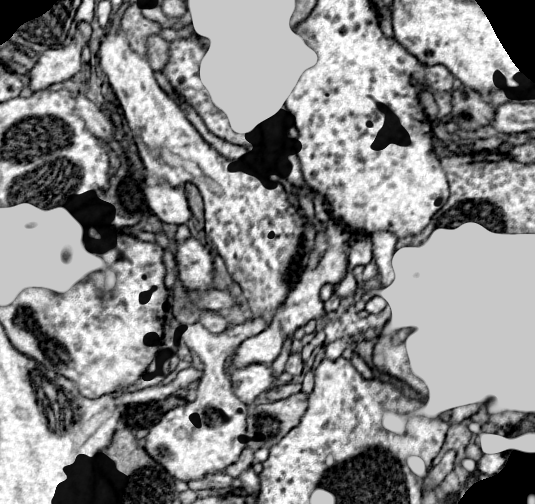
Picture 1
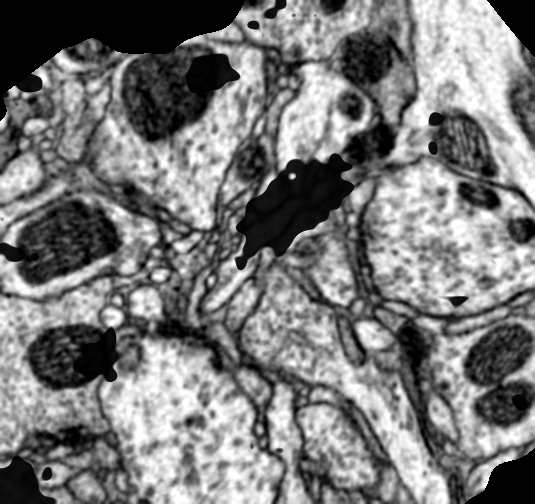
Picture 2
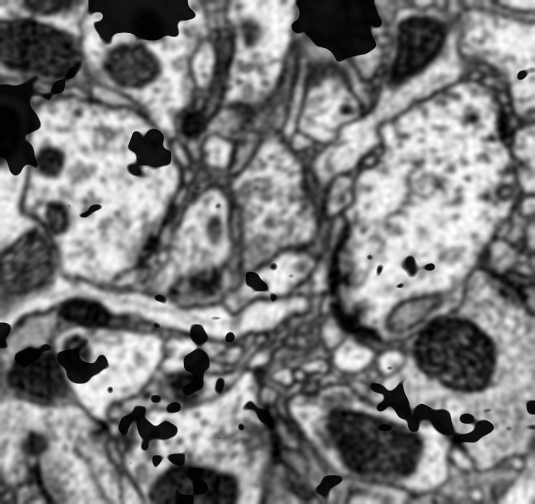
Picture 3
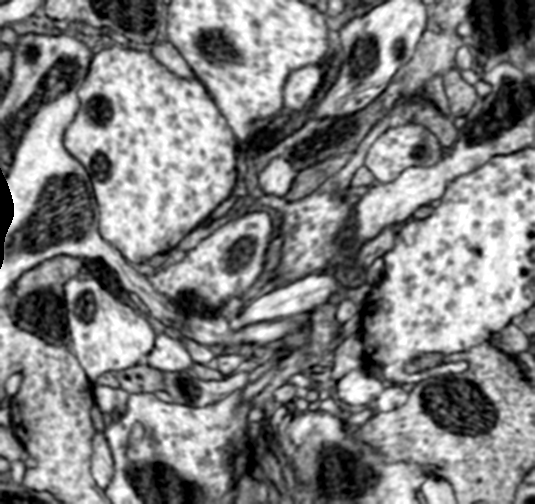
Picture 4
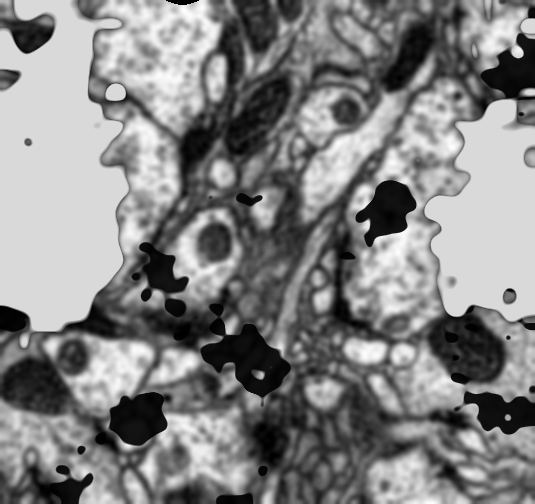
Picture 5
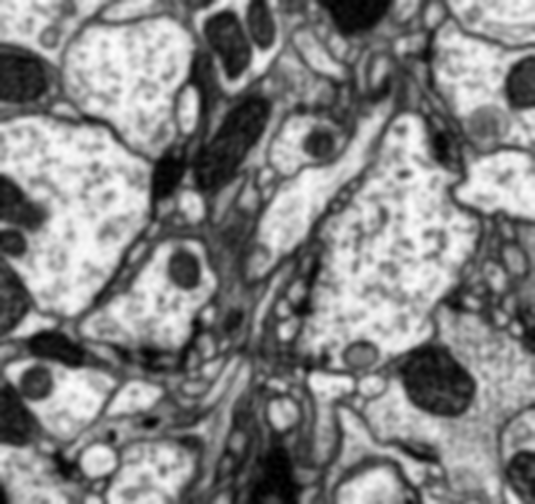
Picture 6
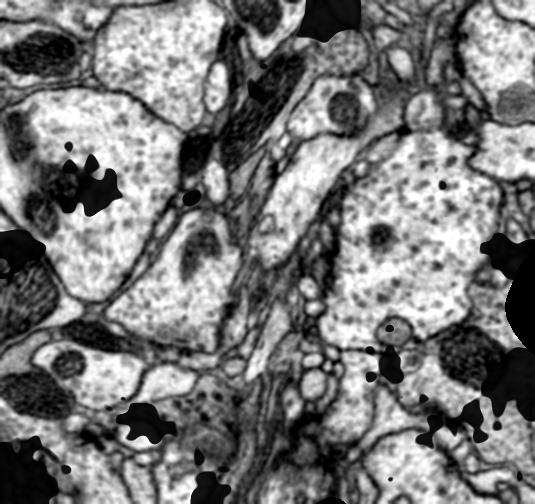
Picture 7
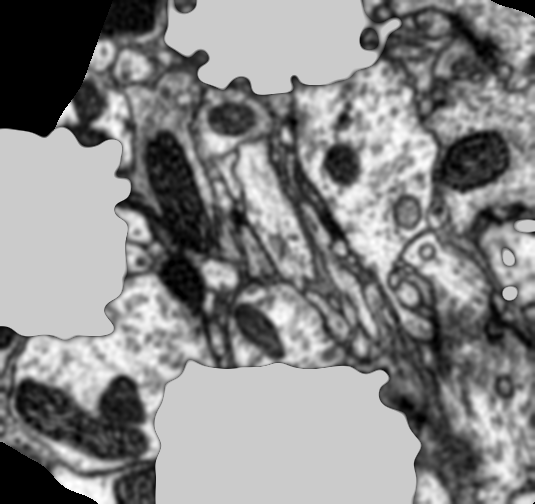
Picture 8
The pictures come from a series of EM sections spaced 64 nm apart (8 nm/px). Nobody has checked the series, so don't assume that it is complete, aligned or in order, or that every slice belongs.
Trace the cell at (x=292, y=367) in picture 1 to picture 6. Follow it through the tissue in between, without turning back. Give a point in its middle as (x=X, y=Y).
(x=210, y=371)

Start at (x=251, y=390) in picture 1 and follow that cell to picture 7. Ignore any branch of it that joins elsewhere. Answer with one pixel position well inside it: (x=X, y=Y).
(x=169, y=379)

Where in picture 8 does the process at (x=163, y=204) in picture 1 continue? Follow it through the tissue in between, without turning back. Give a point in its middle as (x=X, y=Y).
(x=224, y=277)

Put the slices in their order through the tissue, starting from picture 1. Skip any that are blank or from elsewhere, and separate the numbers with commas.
1, 2, 3, 4, 5, 6, 7, 8

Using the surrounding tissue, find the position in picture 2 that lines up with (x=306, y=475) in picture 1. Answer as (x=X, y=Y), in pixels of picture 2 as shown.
(x=224, y=102)

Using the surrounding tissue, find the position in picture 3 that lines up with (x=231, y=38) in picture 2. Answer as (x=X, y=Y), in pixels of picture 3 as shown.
(x=133, y=489)

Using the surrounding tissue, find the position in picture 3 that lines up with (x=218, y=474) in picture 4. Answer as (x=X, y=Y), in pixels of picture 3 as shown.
(x=232, y=465)

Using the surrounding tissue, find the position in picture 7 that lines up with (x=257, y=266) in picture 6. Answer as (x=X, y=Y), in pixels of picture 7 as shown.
(x=277, y=240)

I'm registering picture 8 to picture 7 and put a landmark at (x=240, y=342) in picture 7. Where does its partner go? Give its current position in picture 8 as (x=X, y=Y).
(x=346, y=327)

